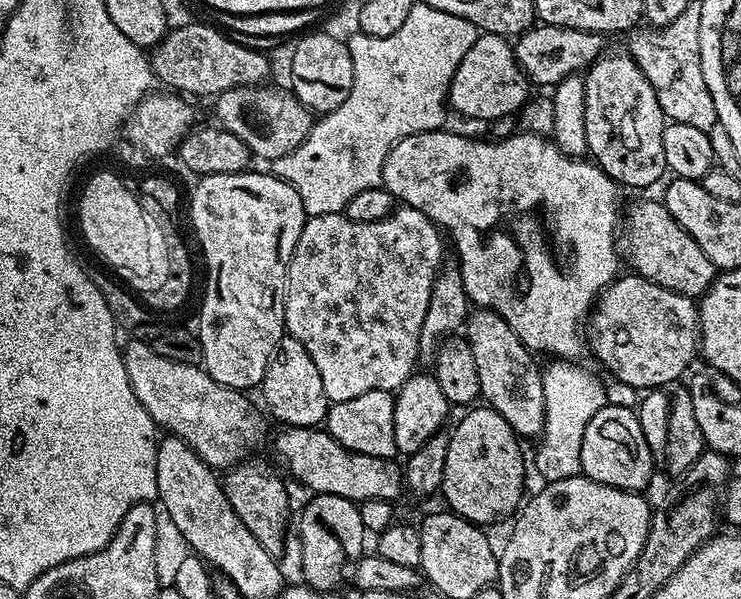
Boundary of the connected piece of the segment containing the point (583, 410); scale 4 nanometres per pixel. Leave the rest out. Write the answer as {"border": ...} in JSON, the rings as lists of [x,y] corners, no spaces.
{"border":[[[563,358],[553,359],[550,363],[545,365],[541,373],[546,414],[544,430],[540,436],[542,444],[534,458],[537,472],[547,483],[562,481],[581,473],[581,446],[586,426],[598,410],[607,407],[610,398],[599,378],[578,366],[579,363]]]}

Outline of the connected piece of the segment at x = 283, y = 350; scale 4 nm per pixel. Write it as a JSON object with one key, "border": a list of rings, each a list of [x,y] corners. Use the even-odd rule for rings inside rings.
{"border":[[[285,335],[264,371],[262,385],[264,400],[276,420],[284,426],[315,428],[325,423],[330,407],[326,398],[326,390],[322,390],[322,374],[318,374],[318,366],[314,366],[314,358],[294,337]]]}

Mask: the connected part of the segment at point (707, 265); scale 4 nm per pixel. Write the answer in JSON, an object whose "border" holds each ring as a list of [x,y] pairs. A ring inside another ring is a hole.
{"border":[[[640,200],[637,204],[632,204],[628,208],[628,217],[623,217],[622,232],[624,228],[624,248],[628,251],[628,260],[632,263],[631,271],[638,276],[646,277],[652,284],[657,284],[663,288],[669,288],[675,292],[681,292],[683,296],[699,298],[708,291],[712,281],[716,279],[718,270],[706,258],[702,246],[690,238],[686,230],[678,226],[678,222],[670,213],[666,211],[663,203],[656,200]]]}

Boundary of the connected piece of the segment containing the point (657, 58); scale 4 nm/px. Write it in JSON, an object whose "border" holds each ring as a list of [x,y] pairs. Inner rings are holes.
{"border":[[[693,6],[686,9],[674,23],[666,28],[637,31],[629,42],[627,51],[633,60],[646,74],[654,94],[662,106],[669,121],[686,126],[698,126],[698,130],[708,132],[717,127],[714,98],[706,86],[700,61],[700,9]],[[640,32],[640,33],[639,33]]]}

